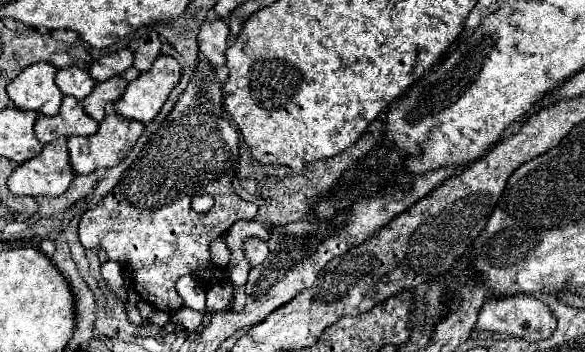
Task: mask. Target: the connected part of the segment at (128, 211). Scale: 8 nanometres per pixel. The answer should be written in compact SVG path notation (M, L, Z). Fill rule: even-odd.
M200 60L188 88L178 98L170 116L162 122L162 126L150 136L146 146L142 148L136 162L124 172L118 186L102 200L94 210L86 210L80 218L80 242L84 248L102 248L106 250L108 260L120 262L122 270L132 278L134 290L146 302L150 302L156 310L166 314L174 314L184 306L184 300L176 292L174 284L182 274L190 274L204 284L216 284L224 280L222 268L214 266L210 257L210 242L226 234L230 226L239 220L252 220L256 216L258 206L252 202L244 202L232 190L232 178L236 174L238 162L238 130L222 118L222 86L216 78L214 68ZM194 194L212 194L214 208L206 214L196 214L190 208L190 196Z

